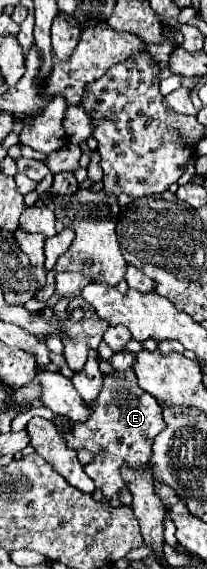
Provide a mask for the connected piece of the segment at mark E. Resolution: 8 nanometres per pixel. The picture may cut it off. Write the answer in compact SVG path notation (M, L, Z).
M115 353L111 357L113 367L117 371L113 375L103 377L103 389L97 397L97 403L91 405L93 419L89 423L71 423L71 433L61 433L61 437L69 443L71 449L89 449L95 459L91 465L85 467L85 473L95 481L97 489L103 491L105 499L117 499L117 491L125 489L121 483L121 463L133 463L133 467L149 469L149 453L155 435L161 431L163 419L161 419L161 407L153 395L149 395L145 389L139 387L137 377L133 375L133 359L135 353Z

